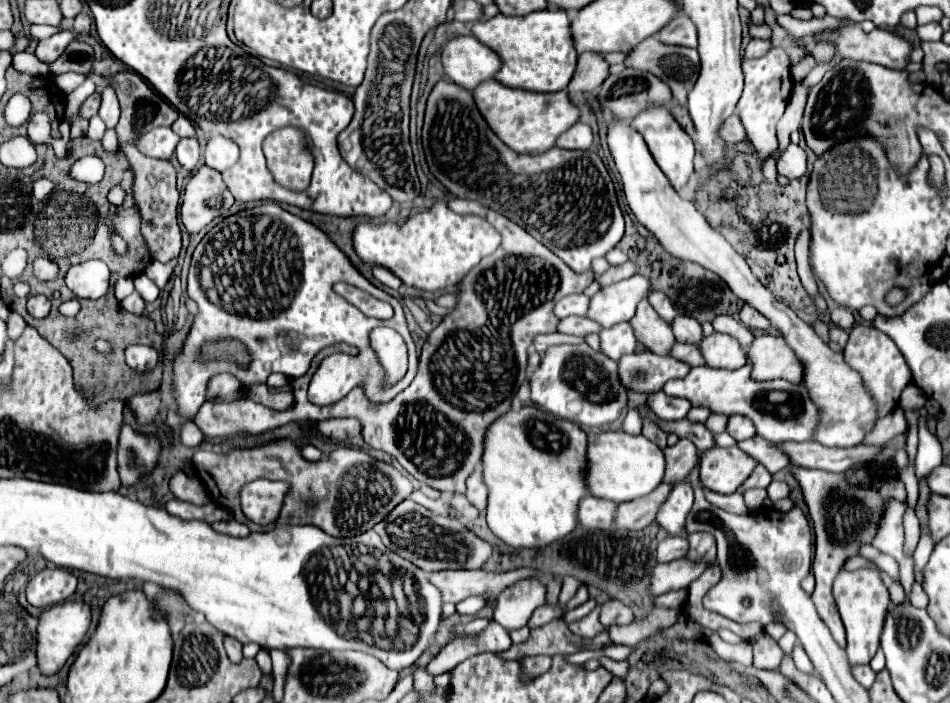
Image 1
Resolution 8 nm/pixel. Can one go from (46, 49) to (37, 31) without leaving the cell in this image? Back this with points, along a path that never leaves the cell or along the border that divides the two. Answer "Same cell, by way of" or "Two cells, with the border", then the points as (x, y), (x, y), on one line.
Two cells, with the border (38, 40), (50, 38), (51, 36), (54, 36), (55, 34), (62, 32), (65, 29), (65, 27)

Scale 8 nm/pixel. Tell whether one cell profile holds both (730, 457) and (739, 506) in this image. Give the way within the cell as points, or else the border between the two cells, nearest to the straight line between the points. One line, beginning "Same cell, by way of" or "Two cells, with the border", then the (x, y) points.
Two cells, with the border (703, 488), (707, 488), (707, 490), (712, 490), (713, 492), (718, 492), (719, 494), (724, 495), (733, 494), (733, 492), (738, 491)

